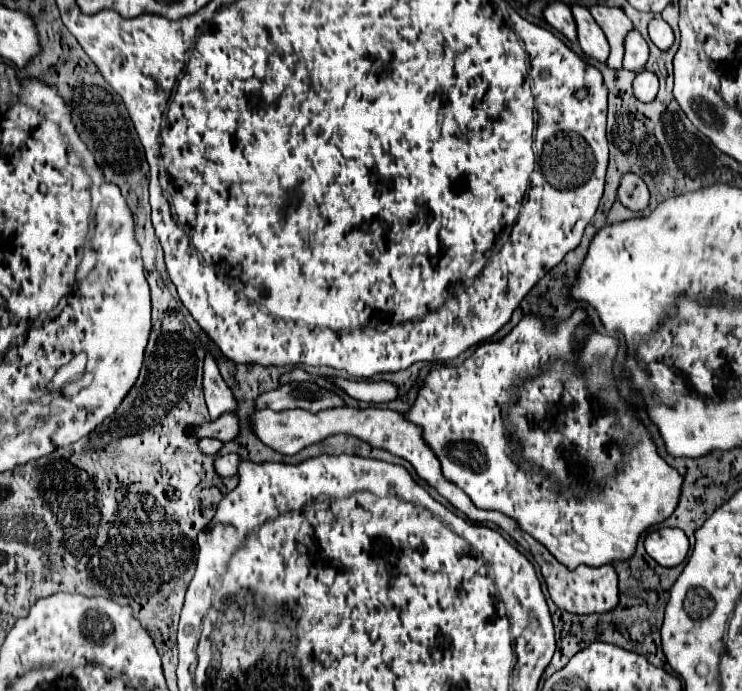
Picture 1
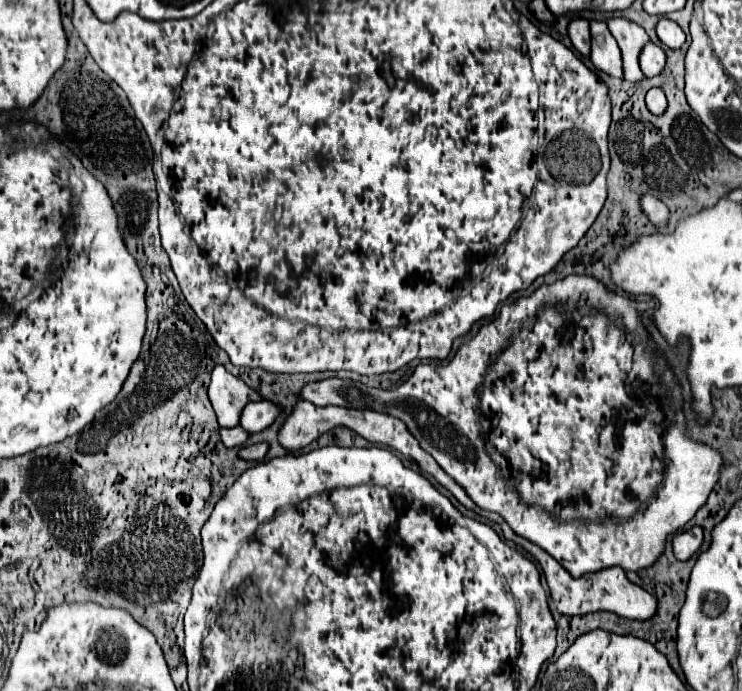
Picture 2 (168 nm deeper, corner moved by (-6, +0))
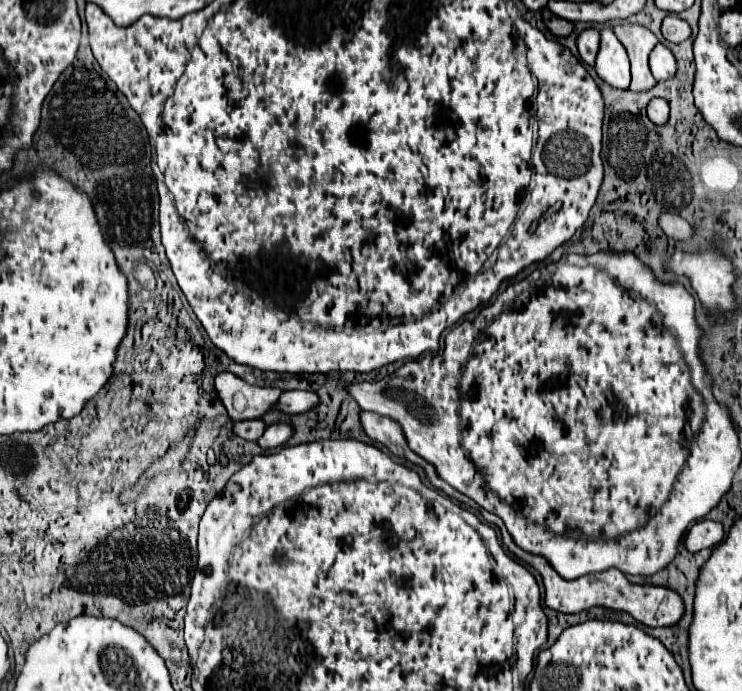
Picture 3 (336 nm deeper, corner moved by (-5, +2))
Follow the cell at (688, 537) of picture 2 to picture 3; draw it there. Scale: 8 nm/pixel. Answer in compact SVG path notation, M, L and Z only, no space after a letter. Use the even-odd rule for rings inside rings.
M697 521L687 537L685 537L685 547L689 551L701 551L701 549L709 549L715 547L717 543L723 541L723 525L717 521Z

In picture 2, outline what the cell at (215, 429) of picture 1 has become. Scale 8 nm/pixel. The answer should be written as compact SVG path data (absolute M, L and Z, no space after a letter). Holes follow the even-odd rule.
M268 401L248 403L248 407L240 415L240 427L244 431L250 431L250 435L260 433L278 417L278 413L280 409Z

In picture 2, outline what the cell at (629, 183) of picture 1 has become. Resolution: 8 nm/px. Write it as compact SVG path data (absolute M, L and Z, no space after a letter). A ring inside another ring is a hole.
M642 195L640 205L644 215L654 223L654 225L666 225L668 223L668 207L656 199L654 195Z

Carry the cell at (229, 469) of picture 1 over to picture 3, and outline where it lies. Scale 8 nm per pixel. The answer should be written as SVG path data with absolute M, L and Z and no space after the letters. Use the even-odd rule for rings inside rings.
M273 423L273 425L269 425L265 429L265 433L259 437L257 443L263 449L275 449L275 447L287 443L291 439L291 435L293 435L293 425L289 425L289 423Z

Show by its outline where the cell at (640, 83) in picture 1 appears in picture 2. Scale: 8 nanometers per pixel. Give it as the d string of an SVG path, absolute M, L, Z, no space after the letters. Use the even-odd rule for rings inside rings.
M652 87L646 93L646 105L648 105L648 109L654 115L660 115L666 109L666 95L664 95L664 91L660 87Z

